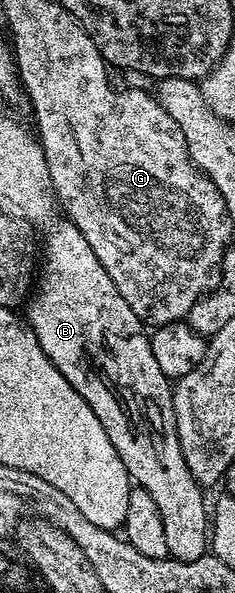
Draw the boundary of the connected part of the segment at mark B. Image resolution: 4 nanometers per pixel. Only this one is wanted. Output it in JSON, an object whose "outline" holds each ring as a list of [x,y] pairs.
{"outline":[[[57,224],[53,225],[55,228],[46,240],[46,261],[43,264],[41,261],[40,275],[28,300],[30,329],[36,334],[44,354],[48,354],[50,361],[78,391],[80,398],[88,402],[92,414],[100,418],[100,426],[104,426],[108,442],[112,442],[112,446],[116,446],[121,454],[131,481],[144,489],[152,502],[156,502],[156,510],[164,522],[164,542],[168,542],[169,559],[181,560],[184,556],[184,552],[181,552],[182,535],[194,528],[198,495],[203,495],[204,490],[192,478],[188,462],[184,462],[184,454],[180,450],[172,381],[166,377],[164,370],[160,370],[152,354],[147,329],[136,318],[136,314],[132,314],[132,306],[120,298],[116,282],[112,282],[112,278],[108,278],[108,270],[100,266],[100,258],[96,258],[96,250],[88,246],[88,238],[80,234],[75,224]]]}

